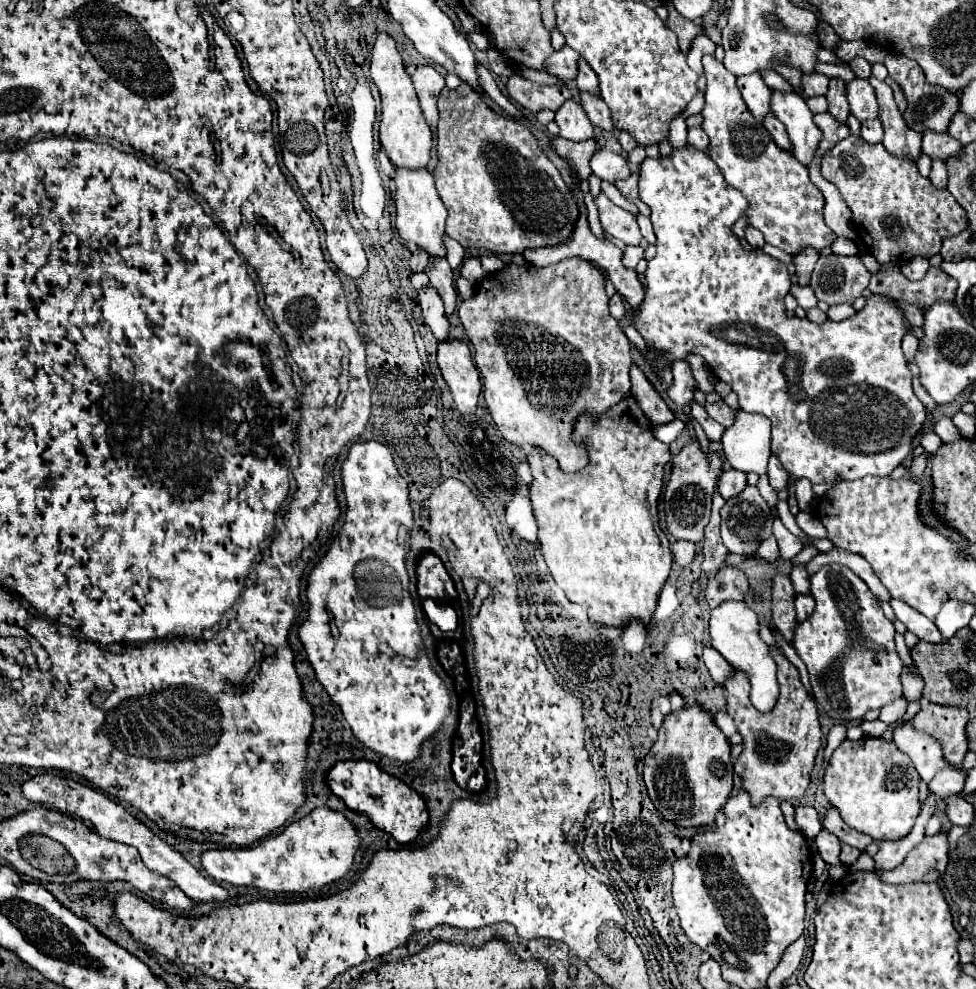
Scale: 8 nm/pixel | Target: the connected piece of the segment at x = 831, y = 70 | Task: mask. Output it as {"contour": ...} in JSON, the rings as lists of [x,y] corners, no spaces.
{"contour":[[[818,62],[816,64],[816,73],[824,73],[826,77],[838,77],[838,79],[844,79],[846,83],[854,79],[854,71],[844,65],[844,63],[822,63]]]}

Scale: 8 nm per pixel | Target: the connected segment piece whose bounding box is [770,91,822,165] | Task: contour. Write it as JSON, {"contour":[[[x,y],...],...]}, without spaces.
{"contour":[[[772,91],[770,111],[778,121],[784,123],[794,145],[794,157],[808,165],[814,159],[822,131],[814,125],[812,111],[808,109],[806,101],[794,91]]]}

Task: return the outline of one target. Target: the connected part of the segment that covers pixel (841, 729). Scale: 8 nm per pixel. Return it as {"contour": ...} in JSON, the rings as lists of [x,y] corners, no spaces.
{"contour":[[[838,723],[838,725],[834,725],[830,731],[828,731],[828,745],[826,745],[826,751],[824,751],[824,755],[826,757],[830,757],[832,753],[834,753],[834,749],[842,743],[842,739],[846,737],[846,725],[842,725],[842,723]]]}

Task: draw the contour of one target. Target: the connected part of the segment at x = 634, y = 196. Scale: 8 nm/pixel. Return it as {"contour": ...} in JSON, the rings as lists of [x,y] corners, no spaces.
{"contour":[[[632,173],[628,179],[624,179],[624,181],[616,181],[614,183],[616,187],[618,187],[618,191],[628,199],[628,201],[632,201],[636,207],[638,207],[638,211],[640,211],[640,215],[650,215],[650,211],[648,211],[648,205],[644,205],[642,201],[640,201],[640,197],[638,197],[638,175],[636,173]]]}

